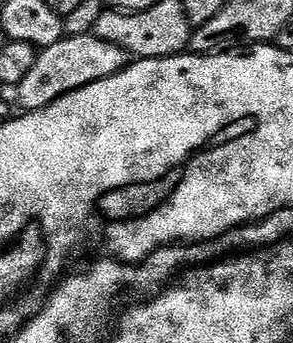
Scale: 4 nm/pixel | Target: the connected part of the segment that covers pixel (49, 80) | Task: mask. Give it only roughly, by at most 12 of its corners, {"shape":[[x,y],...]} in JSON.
{"shape":[[93,35],[41,50],[16,86],[26,111],[129,69]]}

